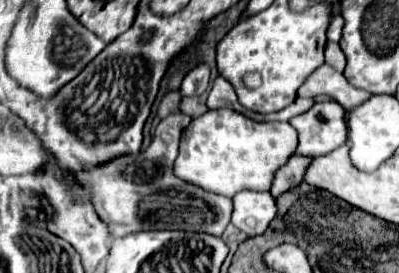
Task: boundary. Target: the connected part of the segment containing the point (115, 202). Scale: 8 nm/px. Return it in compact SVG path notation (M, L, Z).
M184 112L170 114L160 120L160 138L154 138L148 150L136 156L116 158L94 172L86 172L84 184L90 182L94 208L114 238L140 230L190 230L222 236L230 224L232 200L228 196L200 190L200 186L192 186L172 174L180 132L190 120L192 118Z

